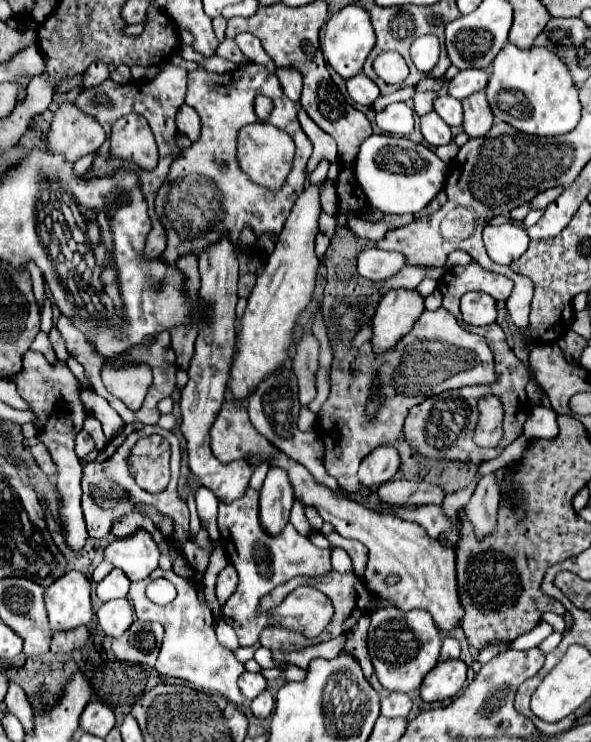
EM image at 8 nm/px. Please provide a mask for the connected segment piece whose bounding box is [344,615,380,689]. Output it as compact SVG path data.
M368 615L360 617L360 621L358 621L358 623L352 627L352 631L348 633L348 641L346 641L344 651L350 651L350 653L354 653L354 655L358 657L358 661L360 661L360 665L362 665L362 669L364 669L364 675L370 679L370 683L372 683L374 689L376 689L376 687L380 687L380 685L378 685L378 681L376 681L374 667L372 667L372 663L370 663L370 655L368 655L368 649L366 649L368 625L370 625L370 617L368 617Z

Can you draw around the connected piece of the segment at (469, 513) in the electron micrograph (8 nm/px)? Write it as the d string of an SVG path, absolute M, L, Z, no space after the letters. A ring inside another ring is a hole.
M484 475L466 505L466 517L474 525L474 533L478 539L496 531L498 523L498 507L500 507L500 491L496 485L496 475Z

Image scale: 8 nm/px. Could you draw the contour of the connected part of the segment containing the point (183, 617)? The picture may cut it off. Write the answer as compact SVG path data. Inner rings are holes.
M158 567L146 579L130 585L128 599L132 601L138 619L158 621L164 627L164 641L162 641L162 649L160 649L158 661L156 661L156 671L160 675L180 677L184 681L190 681L198 691L224 695L232 703L244 703L244 695L240 693L236 681L246 669L234 657L234 653L230 649L226 649L218 643L216 633L214 633L214 619L212 619L212 613L206 609L206 603L202 599L202 587L198 583L184 579L184 577L176 575L174 571L164 571ZM158 577L172 581L178 589L176 599L164 607L154 605L144 593L146 585Z

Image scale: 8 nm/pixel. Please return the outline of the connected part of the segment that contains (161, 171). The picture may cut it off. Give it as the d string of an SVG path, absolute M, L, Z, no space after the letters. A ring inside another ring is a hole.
M166 63L166 67L158 73L158 77L154 81L130 81L126 85L118 85L114 81L104 81L100 85L93 88L85 88L76 97L74 105L78 109L84 109L86 113L92 113L105 130L107 136L111 135L111 129L114 123L129 113L140 113L148 119L152 131L154 131L154 137L156 137L156 143L158 143L158 149L160 149L160 161L158 161L158 167L149 172L137 172L137 175L142 181L142 187L144 187L144 195L146 199L150 201L150 207L154 203L154 197L156 197L156 189L164 183L168 171L170 171L170 165L174 163L174 159L180 155L180 147L176 145L176 113L180 109L180 105L184 105L184 97L186 97L186 83L188 83L188 71L184 67L178 67L174 63ZM96 95L106 95L106 99L110 101L110 105L104 105L104 107L96 107L94 105L94 97Z

